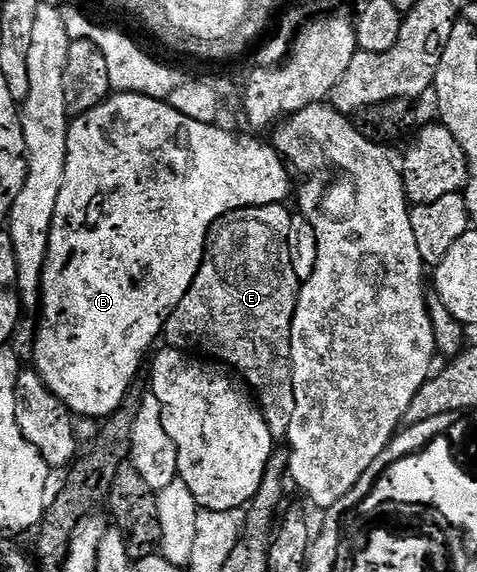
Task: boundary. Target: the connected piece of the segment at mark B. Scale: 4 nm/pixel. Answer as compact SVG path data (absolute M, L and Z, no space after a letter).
M119 92L111 95L110 99L106 100L100 106L93 109L91 112L86 112L85 115L77 117L70 125L70 133L68 134L68 154L66 155L66 165L64 166L64 182L60 190L60 198L56 206L56 214L54 215L54 227L51 229L50 250L46 260L46 269L42 272L44 281L44 291L40 296L40 309L42 308L42 321L38 324L38 337L34 340L34 364L33 367L38 374L46 382L47 385L65 403L69 406L75 417L82 416L102 416L108 418L114 413L118 407L124 402L124 398L131 395L134 384L134 379L138 376L138 367L142 364L142 359L155 347L154 339L159 335L163 335L166 327L166 319L170 317L171 312L178 307L178 304L184 298L184 294L188 294L188 290L192 286L192 282L196 278L196 274L200 270L203 260L206 259L206 231L213 229L223 218L229 217L237 208L250 208L246 210L258 210L254 208L262 208L265 204L278 204L286 196L286 172L288 173L288 165L282 159L277 147L271 146L269 143L261 144L258 140L253 140L250 136L233 136L230 132L225 132L224 129L218 128L217 123L205 124L204 122L196 122L192 118L188 118L184 114L180 114L166 100L157 100L151 96L141 96L138 92Z

